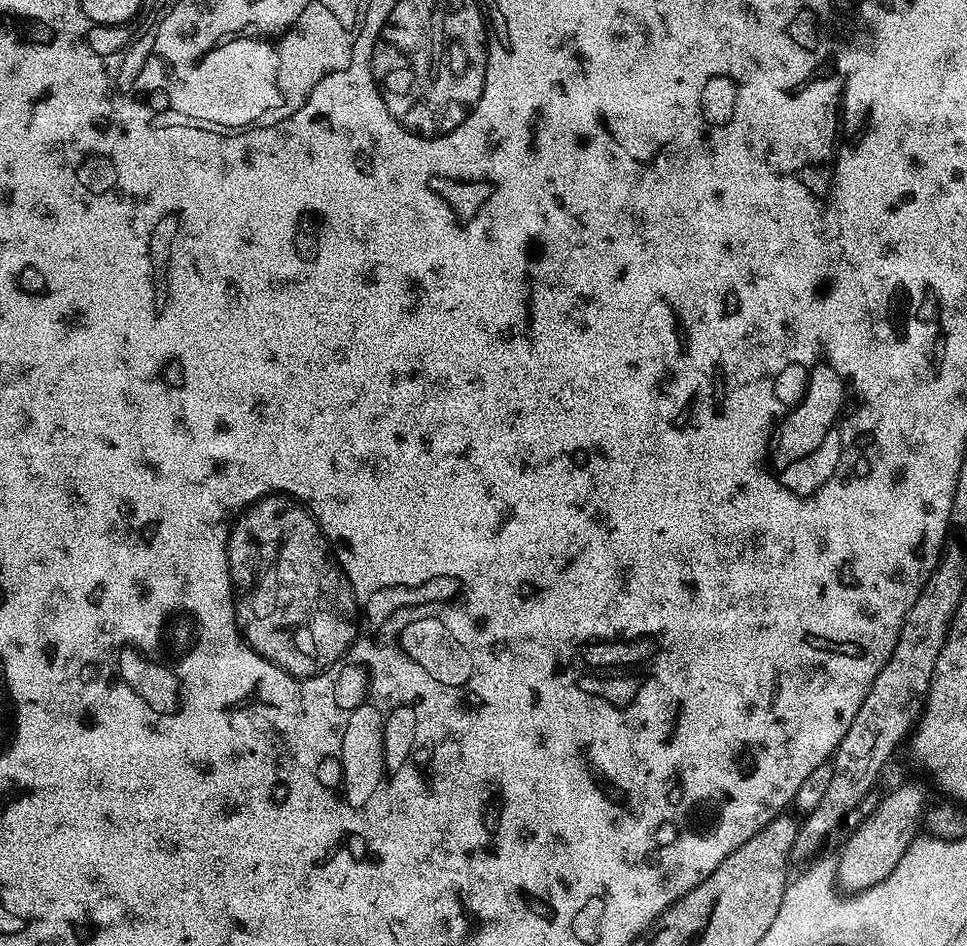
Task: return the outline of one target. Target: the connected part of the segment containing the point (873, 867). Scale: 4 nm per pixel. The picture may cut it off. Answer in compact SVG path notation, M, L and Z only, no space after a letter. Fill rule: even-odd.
M904 784L901 788L894 789L889 796L882 797L880 805L849 834L848 841L841 846L840 857L835 857L834 860L835 883L841 889L844 887L845 893L859 894L865 892L868 888L873 888L878 882L885 880L894 870L894 866L898 866L898 861L902 859L902 854L906 854L906 850L912 845L913 840L917 839L918 821L925 811L924 792L916 784Z

